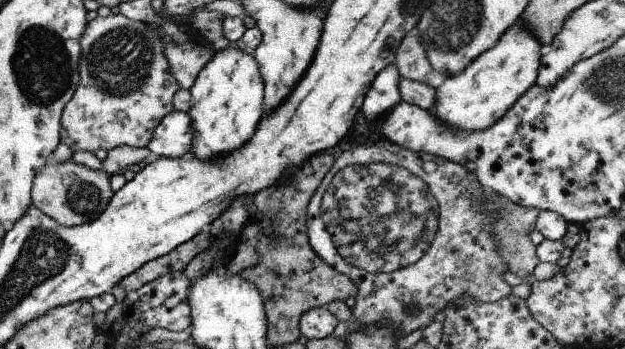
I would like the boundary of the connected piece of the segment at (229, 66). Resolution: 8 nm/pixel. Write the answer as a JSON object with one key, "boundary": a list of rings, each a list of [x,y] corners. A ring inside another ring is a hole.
{"boundary":[[[240,44],[215,51],[194,77],[188,92],[191,100],[188,116],[194,135],[189,153],[198,160],[224,156],[246,144],[264,113],[263,82],[257,62]]]}

